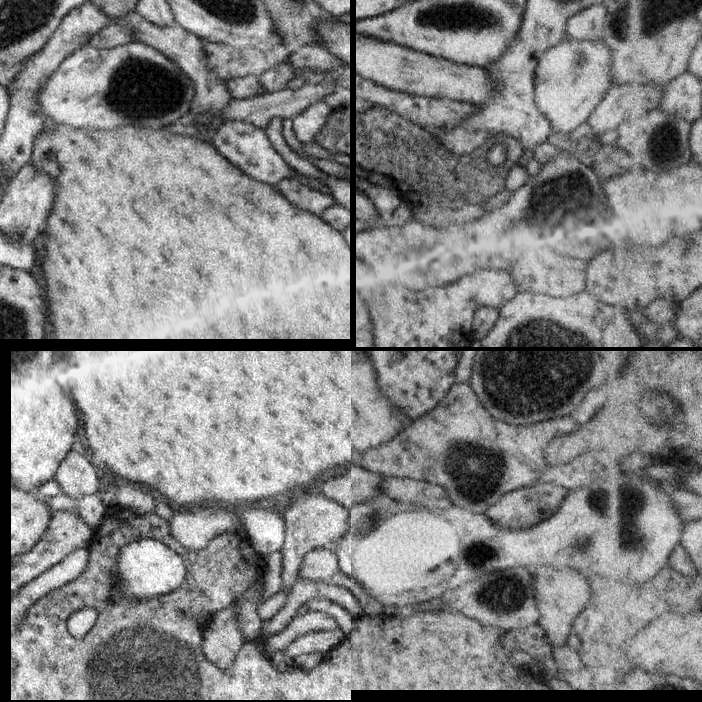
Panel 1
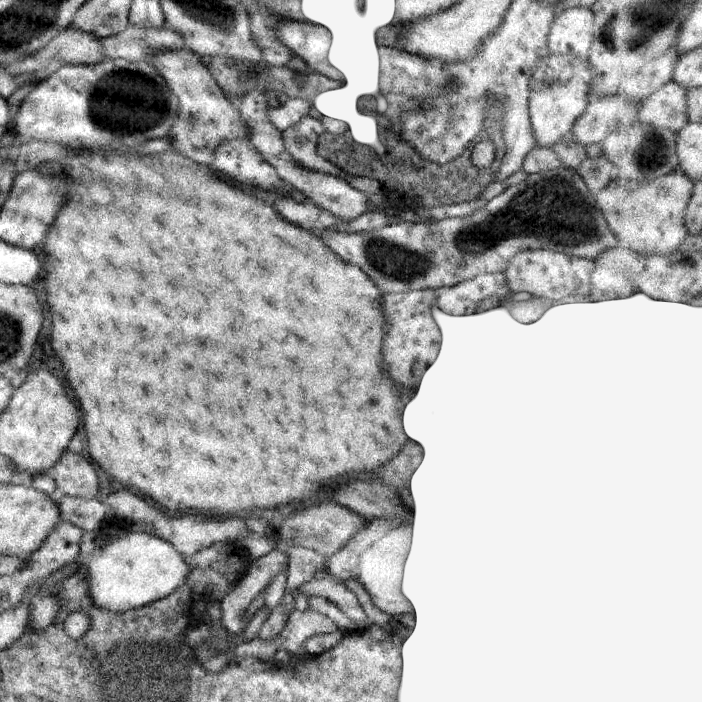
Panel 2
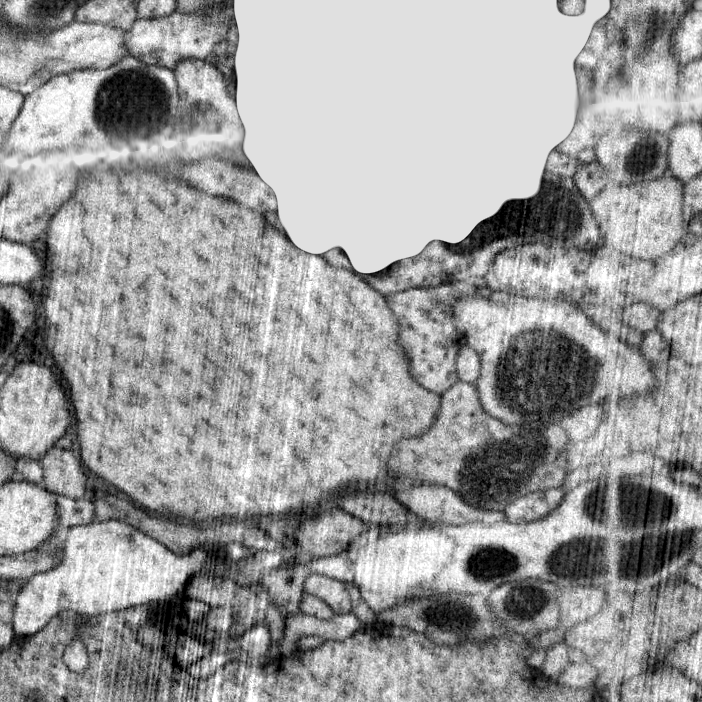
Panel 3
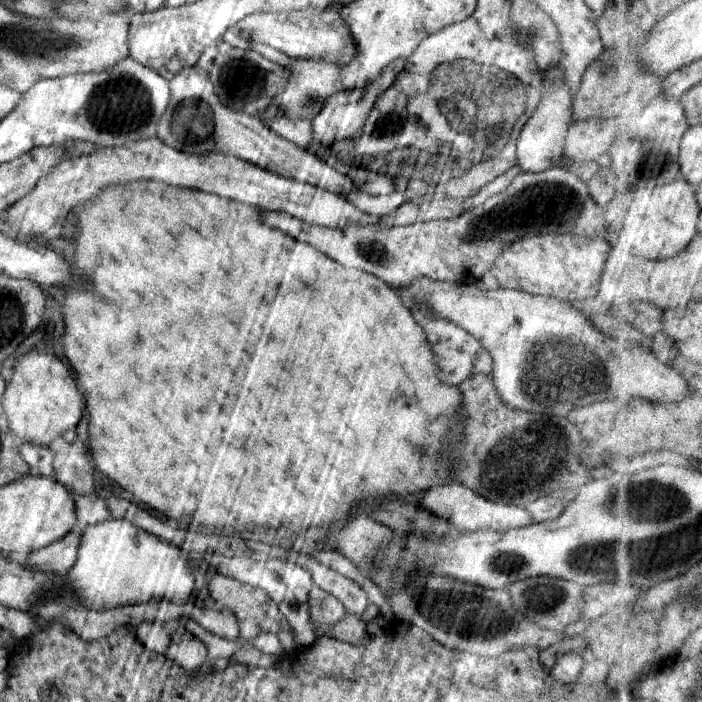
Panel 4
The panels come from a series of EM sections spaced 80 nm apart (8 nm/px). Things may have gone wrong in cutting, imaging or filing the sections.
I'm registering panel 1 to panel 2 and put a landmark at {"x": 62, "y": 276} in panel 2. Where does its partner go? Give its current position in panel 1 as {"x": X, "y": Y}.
{"x": 68, "y": 262}

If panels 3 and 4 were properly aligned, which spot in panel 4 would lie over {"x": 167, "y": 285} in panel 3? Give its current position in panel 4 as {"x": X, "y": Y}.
{"x": 177, "y": 284}

